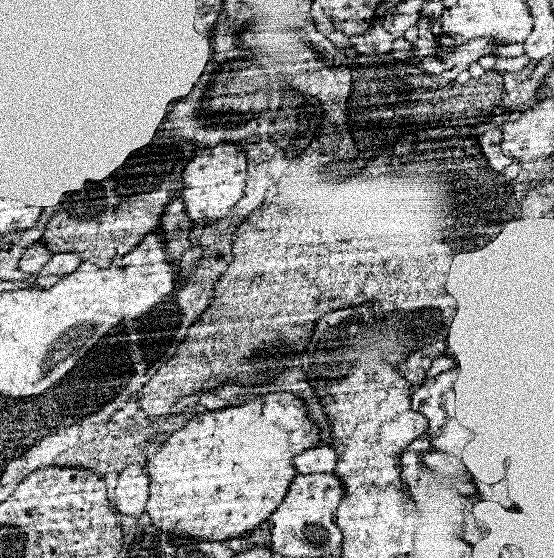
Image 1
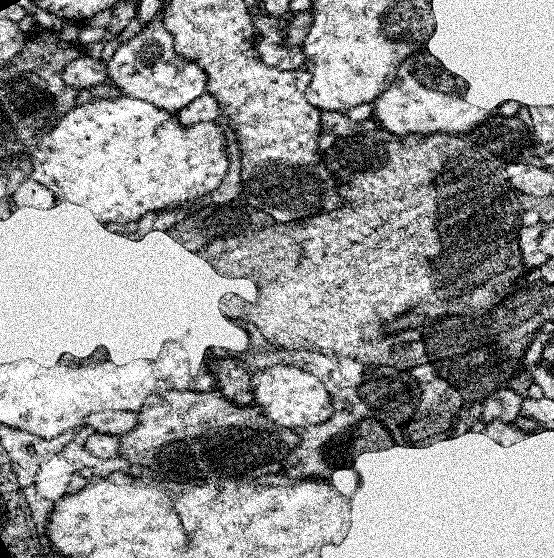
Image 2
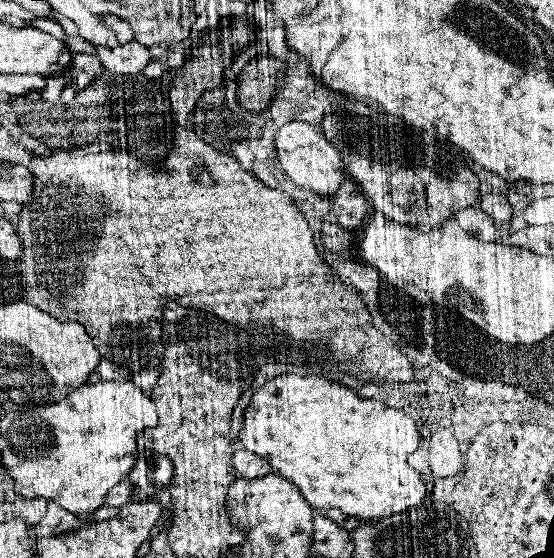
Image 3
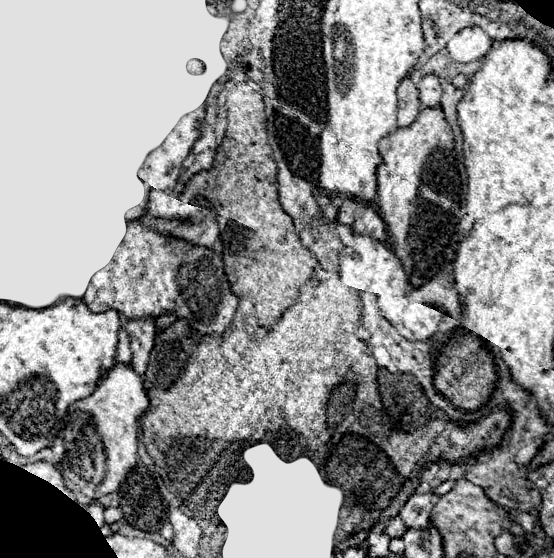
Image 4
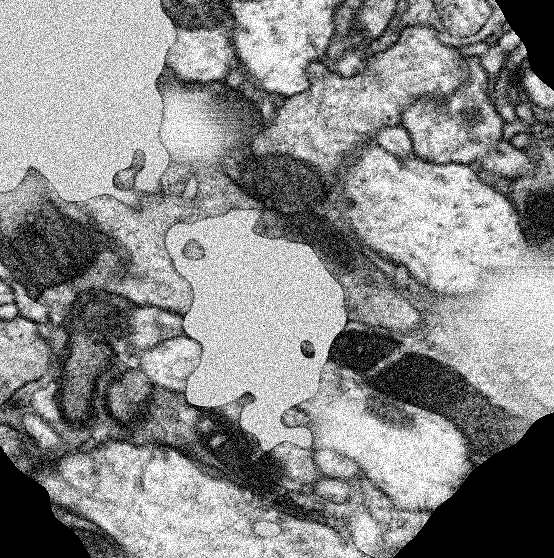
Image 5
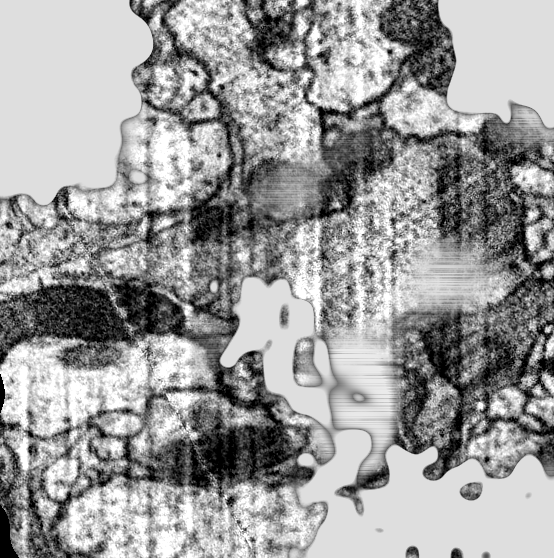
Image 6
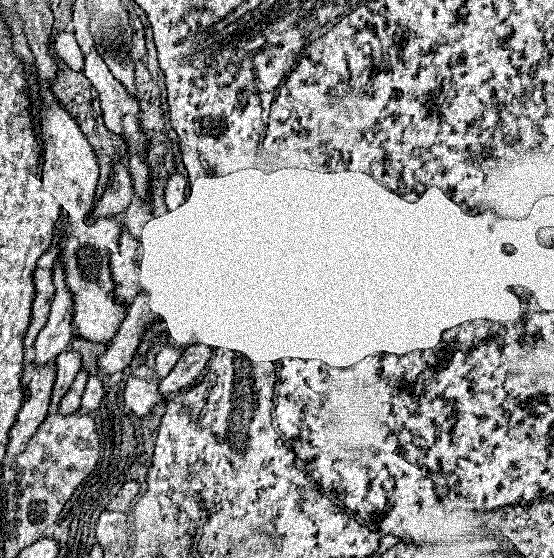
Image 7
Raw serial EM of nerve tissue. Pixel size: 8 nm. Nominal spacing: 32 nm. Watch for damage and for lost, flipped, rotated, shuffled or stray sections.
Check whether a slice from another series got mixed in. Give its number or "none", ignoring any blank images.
7

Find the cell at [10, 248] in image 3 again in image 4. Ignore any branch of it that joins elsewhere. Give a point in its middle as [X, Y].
[186, 538]

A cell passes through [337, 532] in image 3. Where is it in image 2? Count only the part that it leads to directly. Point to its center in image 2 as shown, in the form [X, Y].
[84, 71]

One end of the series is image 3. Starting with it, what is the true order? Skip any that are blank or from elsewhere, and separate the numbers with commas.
3, 5, 6, 2, 1, 4

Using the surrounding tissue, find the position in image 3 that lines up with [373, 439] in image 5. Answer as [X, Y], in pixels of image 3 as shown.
[482, 272]

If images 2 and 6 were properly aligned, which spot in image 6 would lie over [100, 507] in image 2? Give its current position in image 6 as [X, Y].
[101, 508]

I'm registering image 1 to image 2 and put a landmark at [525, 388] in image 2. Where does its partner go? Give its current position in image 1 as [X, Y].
[407, 40]

